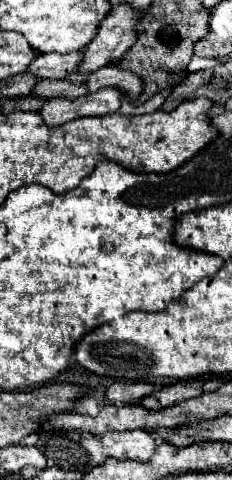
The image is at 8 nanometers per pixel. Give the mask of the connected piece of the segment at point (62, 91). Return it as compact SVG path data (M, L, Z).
M45 79L33 91L33 95L39 95L39 97L79 97L87 93L89 91L85 83L75 83L75 81L65 81L65 79Z

